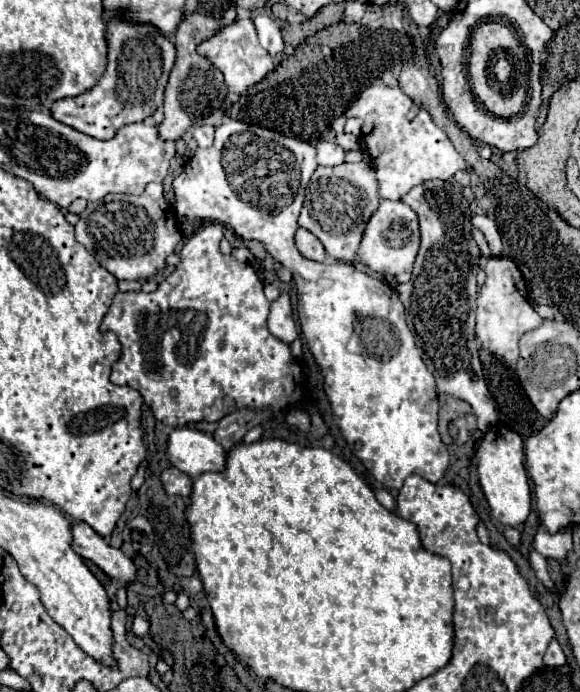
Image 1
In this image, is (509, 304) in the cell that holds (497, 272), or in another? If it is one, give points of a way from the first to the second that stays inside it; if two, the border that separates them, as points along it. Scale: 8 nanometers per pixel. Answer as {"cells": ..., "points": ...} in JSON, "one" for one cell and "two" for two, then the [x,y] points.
{"cells":"one","points":[[505,302]]}

